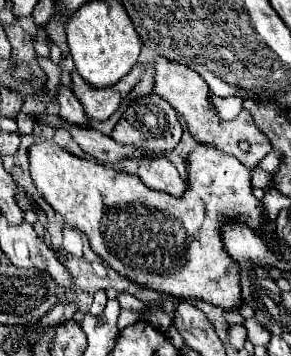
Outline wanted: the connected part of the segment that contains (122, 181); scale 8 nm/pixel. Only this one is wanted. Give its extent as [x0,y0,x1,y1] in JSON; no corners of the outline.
[29,141,267,311]

